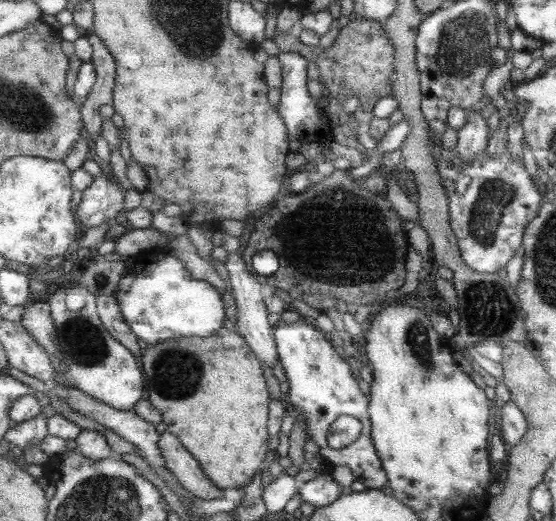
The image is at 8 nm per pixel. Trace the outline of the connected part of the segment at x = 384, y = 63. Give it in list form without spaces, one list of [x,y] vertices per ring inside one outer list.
[[[352,17],[351,22],[341,28],[334,43],[323,49],[319,45],[303,44],[297,32],[278,33],[277,29],[273,42],[280,53],[299,52],[307,61],[317,63],[323,73],[321,81],[327,86],[328,95],[332,100],[357,97],[360,107],[372,112],[379,99],[394,93],[391,75],[396,73],[396,47],[381,22]]]

